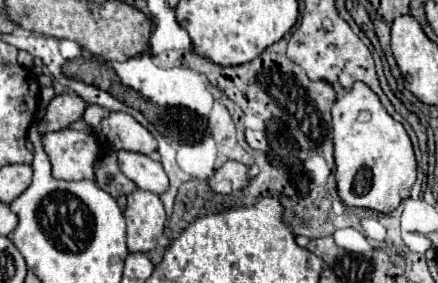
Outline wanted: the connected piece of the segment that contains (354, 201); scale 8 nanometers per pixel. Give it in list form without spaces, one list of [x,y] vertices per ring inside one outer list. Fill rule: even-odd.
[[[364,85],[354,87],[332,105],[332,135],[336,159],[336,187],[344,205],[392,213],[416,183],[416,159],[412,141],[394,121],[380,99]]]

